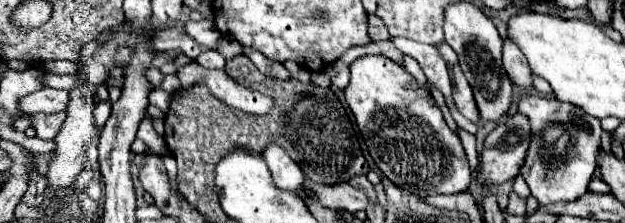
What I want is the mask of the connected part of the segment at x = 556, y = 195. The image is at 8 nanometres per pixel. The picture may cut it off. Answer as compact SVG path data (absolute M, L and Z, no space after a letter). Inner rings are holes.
M532 95L522 97L518 109L522 115L528 117L532 127L528 157L520 167L520 175L528 183L532 197L536 197L538 205L574 201L582 197L588 191L592 173L596 171L596 155L600 149L600 135L602 135L600 121L572 103L562 103L558 99L546 99L546 97L532 97ZM554 125L562 127L570 135L568 141L552 141L550 127Z

